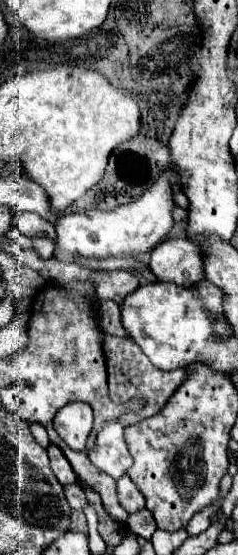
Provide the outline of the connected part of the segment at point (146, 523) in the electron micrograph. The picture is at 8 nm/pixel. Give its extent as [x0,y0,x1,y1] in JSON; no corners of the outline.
[127,509,157,539]

